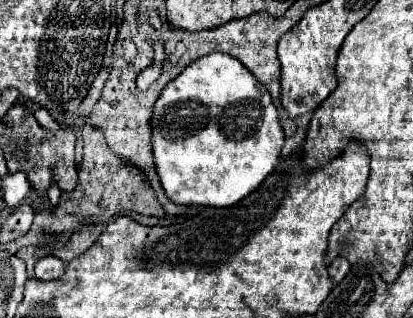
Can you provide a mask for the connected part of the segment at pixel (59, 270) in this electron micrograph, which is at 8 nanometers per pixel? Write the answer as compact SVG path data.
M45 256L35 266L35 278L39 280L55 280L65 274L65 262L57 256Z

